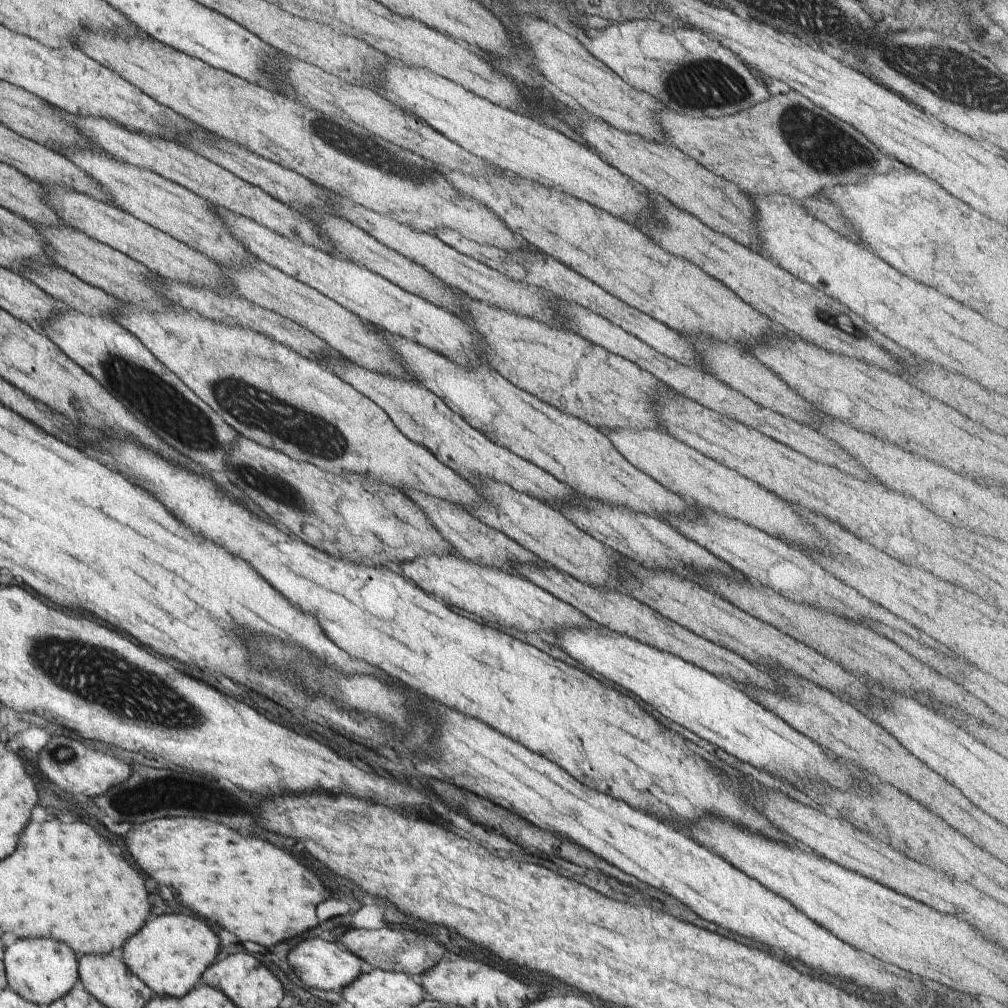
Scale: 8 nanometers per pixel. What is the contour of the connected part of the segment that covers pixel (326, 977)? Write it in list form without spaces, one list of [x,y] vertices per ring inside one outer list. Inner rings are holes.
[[[319,937],[302,940],[292,948],[287,958],[296,976],[308,988],[319,988],[320,990],[341,990],[368,969],[361,958],[343,948],[339,943],[326,941]]]

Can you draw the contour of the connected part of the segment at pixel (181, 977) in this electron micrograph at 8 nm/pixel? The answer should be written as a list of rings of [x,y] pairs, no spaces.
[[[168,914],[144,924],[120,949],[122,960],[138,978],[142,979],[156,996],[182,998],[200,984],[202,974],[218,956],[218,936],[194,916]]]

